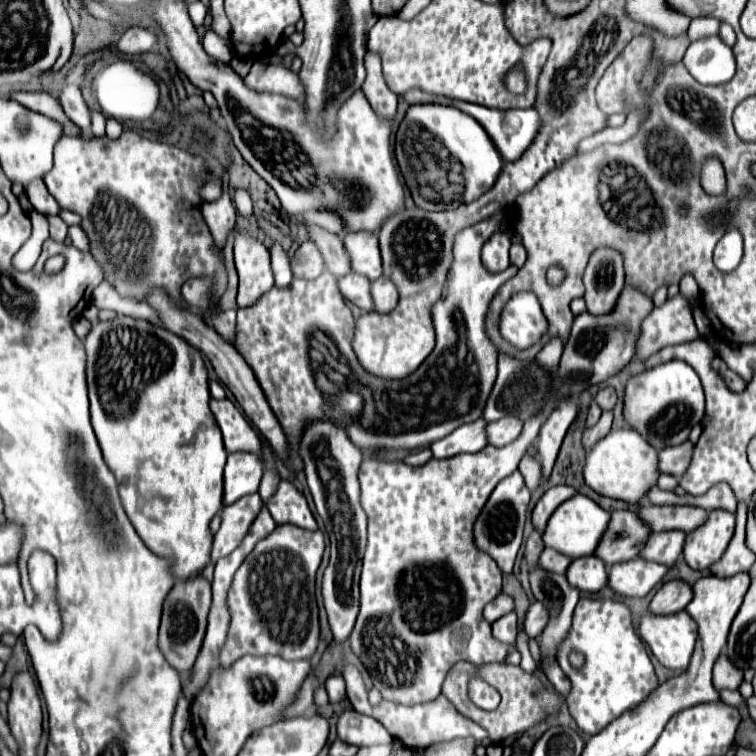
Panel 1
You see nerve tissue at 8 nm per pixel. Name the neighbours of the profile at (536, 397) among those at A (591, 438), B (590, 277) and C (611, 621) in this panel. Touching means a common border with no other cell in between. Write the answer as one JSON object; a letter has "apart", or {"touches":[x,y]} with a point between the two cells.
{"A":"apart","B":{"touches":[611,312]},"C":"apart"}

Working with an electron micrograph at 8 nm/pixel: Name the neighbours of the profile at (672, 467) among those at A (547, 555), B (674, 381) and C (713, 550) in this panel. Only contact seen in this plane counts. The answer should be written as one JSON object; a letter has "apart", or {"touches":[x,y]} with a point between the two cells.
{"A":"apart","B":{"touches":[673,445]},"C":"apart"}

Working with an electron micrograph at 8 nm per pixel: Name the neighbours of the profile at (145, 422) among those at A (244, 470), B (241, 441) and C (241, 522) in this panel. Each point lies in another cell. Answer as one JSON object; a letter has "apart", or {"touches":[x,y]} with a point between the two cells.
{"A":{"touches":[223,479]},"B":{"touches":[218,426]},"C":{"touches":[211,548]}}

